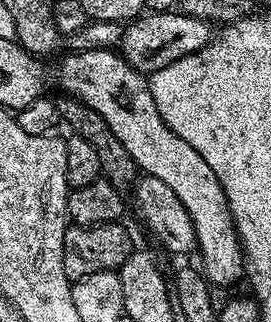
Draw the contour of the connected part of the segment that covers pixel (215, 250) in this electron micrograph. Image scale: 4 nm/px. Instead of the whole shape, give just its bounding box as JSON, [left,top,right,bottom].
[57,48,245,287]

